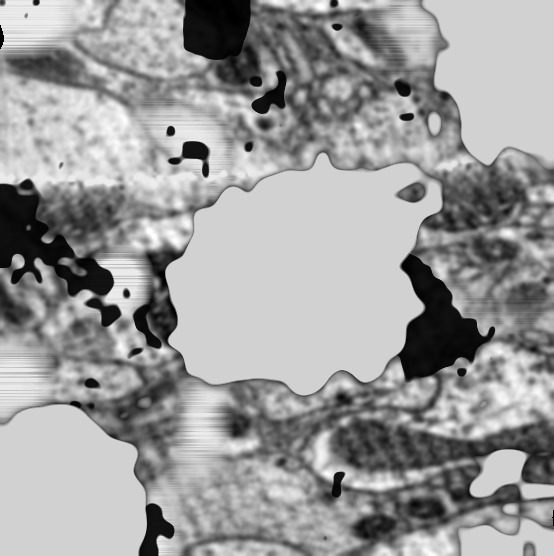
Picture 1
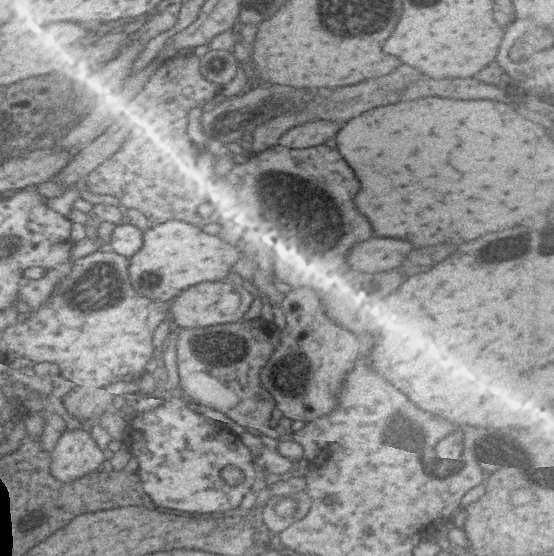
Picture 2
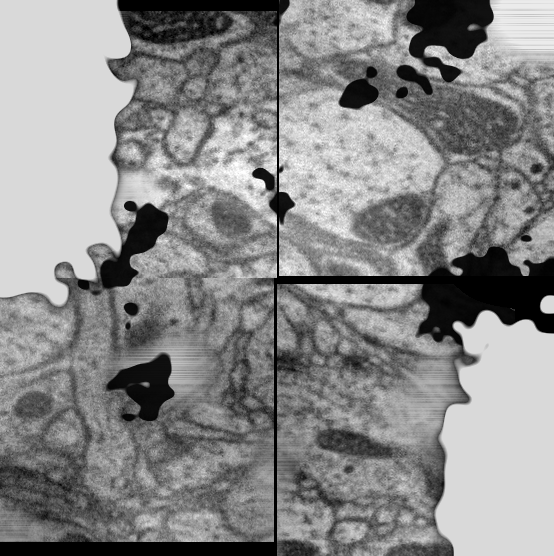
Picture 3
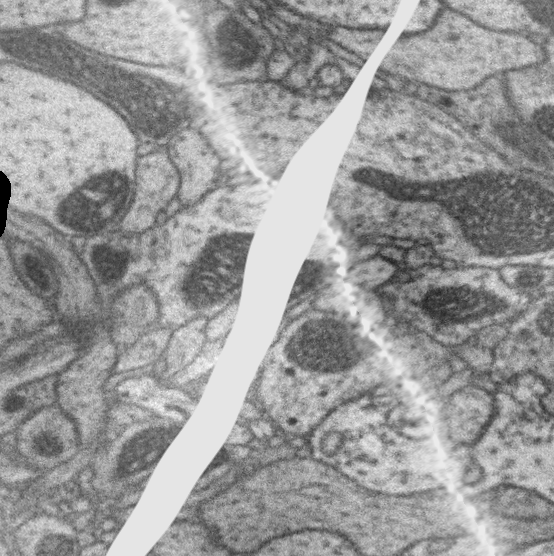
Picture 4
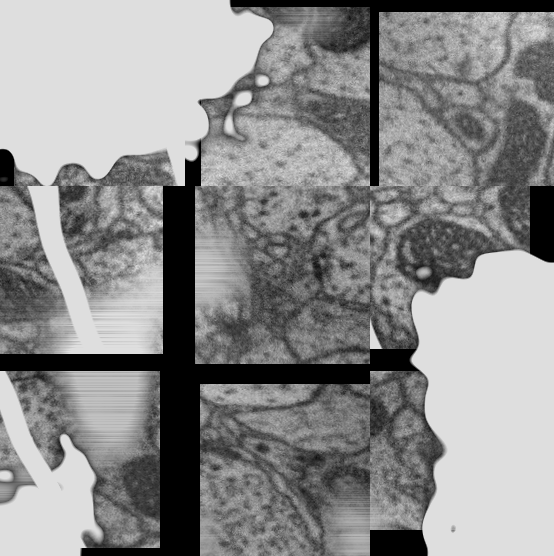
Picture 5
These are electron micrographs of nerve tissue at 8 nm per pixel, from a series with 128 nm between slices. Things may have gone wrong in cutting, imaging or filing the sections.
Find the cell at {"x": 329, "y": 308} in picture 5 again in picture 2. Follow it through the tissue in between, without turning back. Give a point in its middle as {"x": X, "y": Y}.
{"x": 98, "y": 550}

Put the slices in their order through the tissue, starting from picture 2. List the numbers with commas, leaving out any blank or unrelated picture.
2, 5, 3, 4, 1

